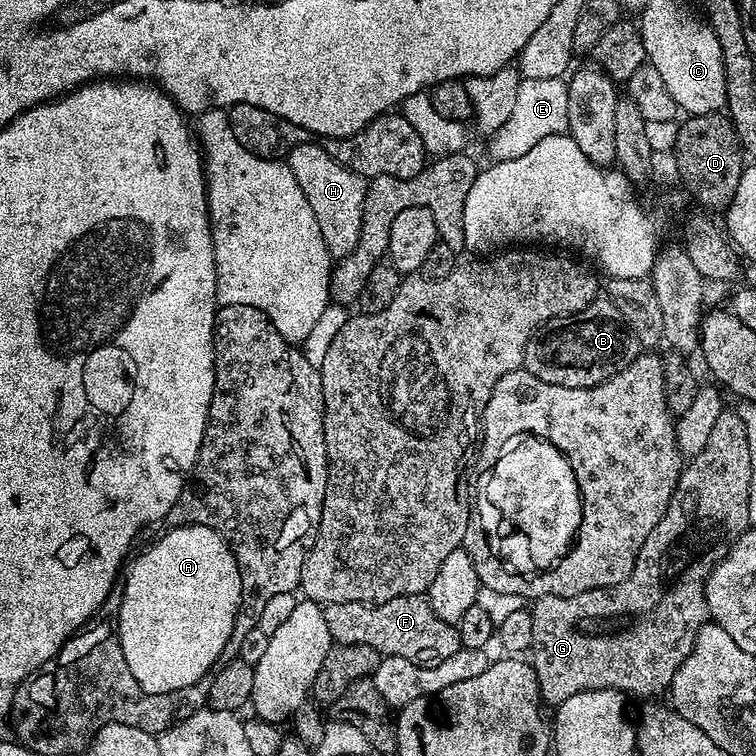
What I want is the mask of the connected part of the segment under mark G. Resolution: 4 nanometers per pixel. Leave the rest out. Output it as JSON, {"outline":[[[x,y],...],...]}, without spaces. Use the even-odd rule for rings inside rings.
{"outline":[[[725,410],[718,422],[714,422],[714,431],[702,454],[685,463],[678,486],[670,498],[670,506],[666,506],[666,514],[662,514],[658,526],[650,530],[650,538],[642,542],[642,550],[634,562],[630,578],[609,588],[586,590],[586,594],[574,594],[570,598],[544,596],[531,605],[534,638],[530,660],[536,670],[540,699],[545,705],[555,706],[574,694],[590,690],[613,688],[629,697],[660,698],[663,692],[665,695],[671,689],[678,666],[682,666],[690,650],[694,650],[698,630],[710,620],[704,597],[706,582],[716,569],[716,563],[750,527],[751,473],[746,426],[739,411]]]}

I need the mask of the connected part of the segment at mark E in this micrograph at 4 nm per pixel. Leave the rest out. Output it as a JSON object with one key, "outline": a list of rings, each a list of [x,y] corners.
{"outline":[[[534,78],[533,80],[521,79],[520,85],[518,86],[518,98],[515,99],[514,110],[511,111],[510,118],[502,124],[501,128],[490,136],[490,142],[492,145],[489,146],[488,152],[492,155],[493,161],[498,160],[513,160],[514,158],[522,158],[522,154],[526,154],[526,150],[531,150],[534,145],[538,142],[542,142],[542,138],[550,138],[551,136],[558,136],[568,131],[567,124],[567,90],[568,85],[561,78]]]}

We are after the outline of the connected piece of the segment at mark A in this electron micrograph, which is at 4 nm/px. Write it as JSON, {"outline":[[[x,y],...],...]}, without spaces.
{"outline":[[[183,524],[176,528],[167,529],[165,533],[160,540],[156,541],[133,562],[129,570],[127,567],[124,576],[126,582],[118,610],[118,626],[116,625],[116,635],[122,646],[127,668],[134,675],[140,688],[146,690],[147,693],[170,693],[174,690],[185,689],[186,686],[193,685],[198,679],[207,675],[209,670],[219,661],[222,648],[233,632],[233,624],[241,604],[241,574],[238,570],[237,560],[227,542],[216,531],[211,530],[208,526]]]}

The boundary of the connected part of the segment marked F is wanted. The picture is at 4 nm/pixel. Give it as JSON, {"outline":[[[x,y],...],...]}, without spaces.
{"outline":[[[424,594],[390,598],[390,602],[381,604],[334,602],[323,605],[323,609],[326,626],[335,643],[374,646],[381,657],[397,656],[415,664],[437,664],[453,656],[461,647],[455,624],[442,622]]]}

